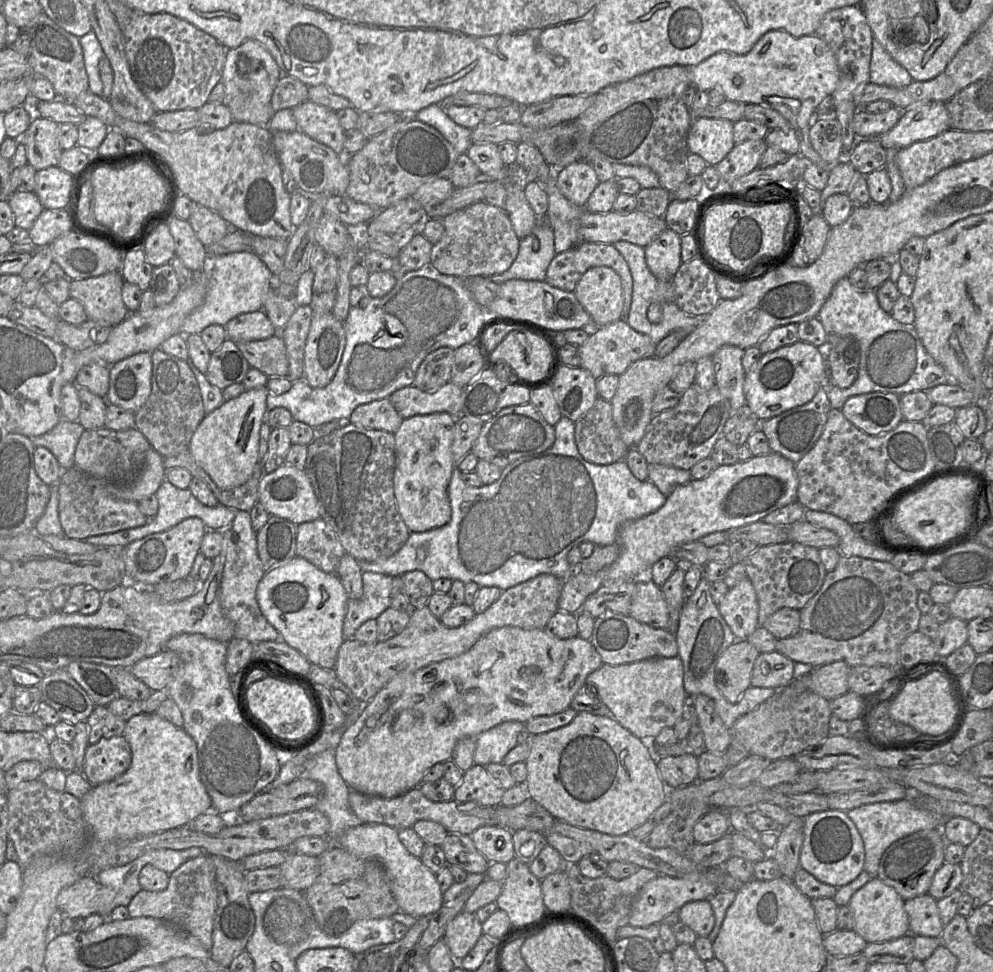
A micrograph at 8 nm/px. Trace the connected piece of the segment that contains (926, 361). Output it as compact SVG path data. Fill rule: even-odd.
M848 276L840 279L818 315L827 334L855 338L860 347L858 375L847 388L828 385L826 390L832 409L841 409L846 400L855 395L869 392L893 393L899 396L928 391L946 383L952 383L950 375L925 349L913 324L902 324L879 305L876 289L857 290Z

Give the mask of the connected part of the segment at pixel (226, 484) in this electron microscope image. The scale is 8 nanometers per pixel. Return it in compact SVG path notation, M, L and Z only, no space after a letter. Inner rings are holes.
M267 386L245 390L206 414L195 430L189 451L216 485L231 490L246 483L258 463L260 428L267 414Z

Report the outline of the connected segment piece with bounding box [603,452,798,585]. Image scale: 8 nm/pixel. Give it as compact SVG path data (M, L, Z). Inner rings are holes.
M770 452L747 461L716 467L703 479L692 479L676 487L664 505L642 518L625 522L619 529L620 555L606 569L603 585L624 581L651 580L652 566L664 557L672 557L680 545L698 541L705 535L742 527L797 499L798 477L794 463Z

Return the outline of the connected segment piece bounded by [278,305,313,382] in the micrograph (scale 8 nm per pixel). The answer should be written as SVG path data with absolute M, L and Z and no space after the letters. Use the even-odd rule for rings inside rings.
M310 305L298 306L285 328L278 332L285 343L289 362L287 377L291 382L304 379L305 345L312 314L313 311Z

